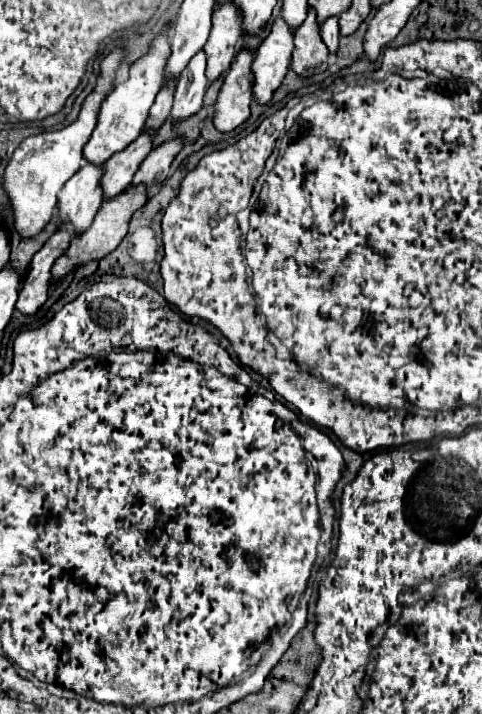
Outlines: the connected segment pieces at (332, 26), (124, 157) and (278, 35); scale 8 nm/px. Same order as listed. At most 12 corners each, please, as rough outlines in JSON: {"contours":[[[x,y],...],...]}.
{"contours":[[[338,18],[320,26],[322,42],[330,56],[338,50]],[[154,132],[104,164],[100,186],[106,200],[130,186],[152,150]],[[282,18],[252,62],[252,98],[268,104],[282,84],[294,36]]]}

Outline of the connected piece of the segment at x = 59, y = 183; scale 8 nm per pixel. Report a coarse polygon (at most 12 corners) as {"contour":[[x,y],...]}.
{"contour":[[124,56],[102,62],[72,126],[28,136],[8,158],[2,188],[14,226],[32,238],[78,172],[98,104]]}

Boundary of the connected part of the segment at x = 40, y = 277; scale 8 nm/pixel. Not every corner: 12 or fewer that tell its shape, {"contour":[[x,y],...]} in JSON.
{"contour":[[66,232],[50,236],[22,276],[18,312],[46,302],[50,268],[68,250]]}

